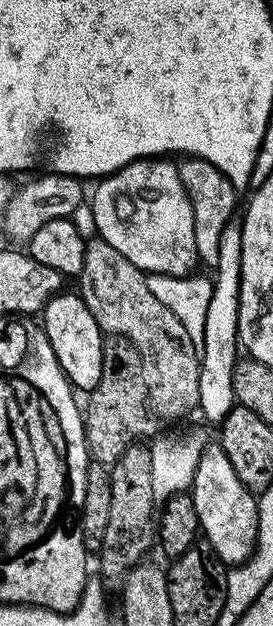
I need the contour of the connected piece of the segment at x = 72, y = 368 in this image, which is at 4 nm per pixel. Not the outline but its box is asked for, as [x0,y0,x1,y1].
[42,291,105,395]

